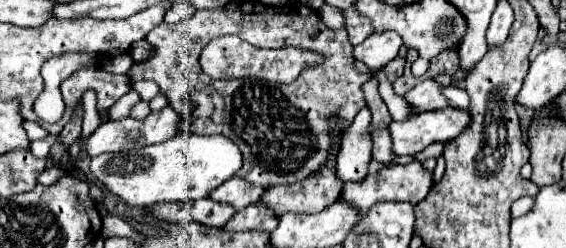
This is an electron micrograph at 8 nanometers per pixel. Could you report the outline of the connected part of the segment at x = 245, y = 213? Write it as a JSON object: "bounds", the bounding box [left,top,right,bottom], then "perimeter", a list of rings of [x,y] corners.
{"bounds":[225,202,277,230],"perimeter":[[[259,202],[249,204],[245,210],[239,210],[231,222],[227,222],[225,230],[273,230],[277,226],[277,218],[273,218],[273,210],[269,206],[261,206]]]}

